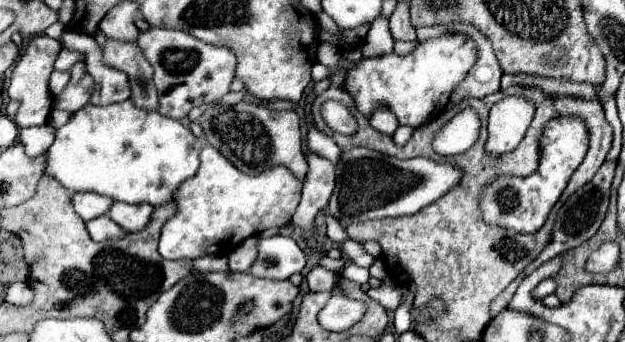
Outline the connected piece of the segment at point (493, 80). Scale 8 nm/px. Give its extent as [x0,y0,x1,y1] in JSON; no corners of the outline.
[397,22,503,106]

